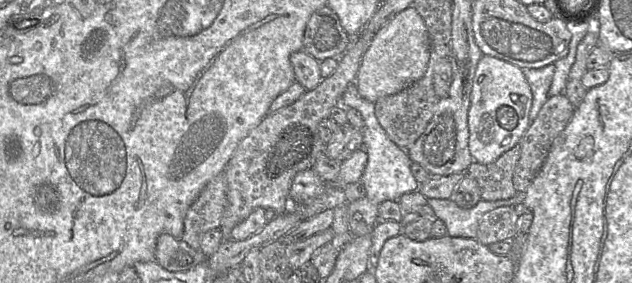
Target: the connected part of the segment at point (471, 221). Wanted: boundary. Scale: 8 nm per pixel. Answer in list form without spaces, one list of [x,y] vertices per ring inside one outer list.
[[[517,192],[515,196],[506,200],[480,200],[471,209],[460,208],[451,199],[430,198],[427,204],[435,216],[444,222],[448,236],[476,239],[479,223],[485,213],[499,207],[523,203],[524,198],[525,192]]]

